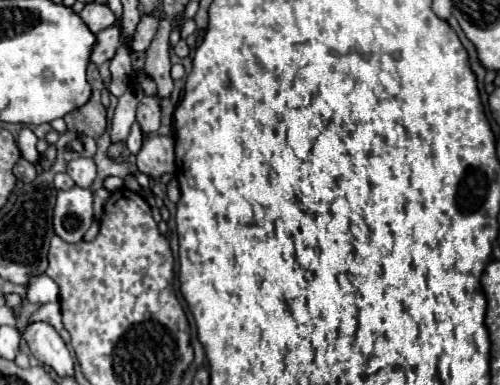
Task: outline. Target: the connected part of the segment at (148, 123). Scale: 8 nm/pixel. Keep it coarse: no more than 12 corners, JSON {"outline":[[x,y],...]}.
{"outline":[[143,96],[137,108],[137,122],[143,132],[157,132],[161,100]]}

